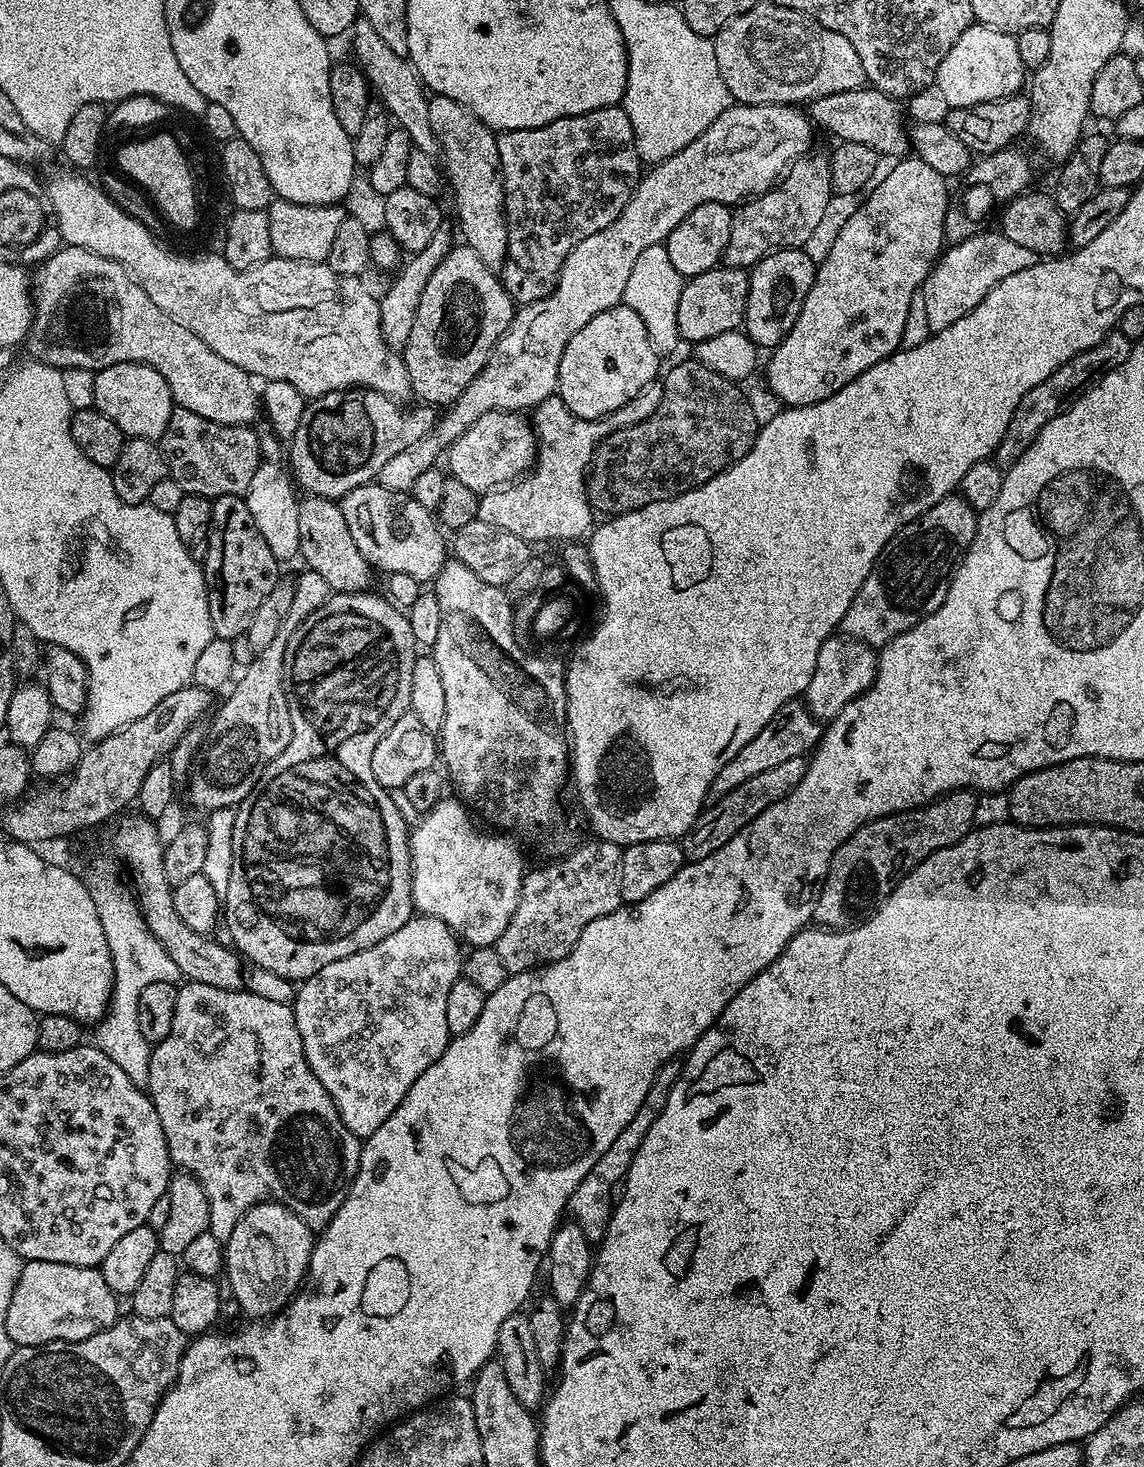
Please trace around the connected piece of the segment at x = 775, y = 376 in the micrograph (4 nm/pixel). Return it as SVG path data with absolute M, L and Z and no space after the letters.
M912 154L907 158L897 159L893 164L896 165L885 176L883 173L875 181L874 187L863 197L865 200L845 218L844 225L837 230L836 237L833 238L832 245L829 246L828 253L824 256L824 261L822 259L819 261L816 277L814 278L814 286L810 286L810 294L806 294L806 302L802 302L802 310L798 314L798 322L794 322L790 334L786 334L783 342L776 348L771 349L769 356L772 357L768 360L768 381L766 381L766 387L777 397L781 405L797 408L798 406L806 406L814 402L822 402L826 398L830 398L830 394L842 390L842 386L854 382L854 378L858 378L858 374L870 370L870 366L882 362L887 356L891 356L893 352L901 347L903 327L906 325L910 298L913 297L915 291L921 289L920 268L924 268L923 270L931 269L941 253L945 251L944 223L946 222L946 210L950 206L950 200L948 200L949 181L946 177L938 174L938 170L933 170L932 167L926 166L926 162L922 162L916 155Z

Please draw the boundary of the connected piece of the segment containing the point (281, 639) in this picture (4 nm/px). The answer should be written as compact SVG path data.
M307 570L301 572L300 577L295 577L294 599L274 642L251 657L253 660L249 662L248 669L245 672L243 669L231 685L224 705L215 709L216 717L211 717L204 747L186 779L188 800L196 808L236 808L252 793L265 766L274 762L274 758L278 758L278 754L282 754L290 742L292 727L284 666L286 646L296 627L306 622L306 618L310 618L318 606L327 602L330 595L322 574Z

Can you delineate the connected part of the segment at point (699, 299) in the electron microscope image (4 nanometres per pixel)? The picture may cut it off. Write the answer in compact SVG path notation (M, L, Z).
M717 266L685 279L677 312L681 341L689 340L689 345L695 346L718 334L737 331L744 322L747 297L748 272L742 268Z

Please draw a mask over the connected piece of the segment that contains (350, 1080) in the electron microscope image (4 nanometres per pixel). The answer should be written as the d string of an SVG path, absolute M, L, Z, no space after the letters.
M416 914L406 922L406 926L402 926L402 930L394 930L394 934L390 934L390 938L382 938L382 942L378 942L374 946L370 946L366 950L358 950L358 954L350 954L350 958L338 958L338 962L330 962L330 966L322 966L322 970L318 970L318 974L314 974L296 988L294 1001L296 1025L298 1034L302 1034L306 1062L310 1062L310 1070L314 1070L318 1082L322 1082L322 1086L326 1086L326 1094L330 1094L342 1122L355 1136L367 1138L370 1134L374 1134L374 1130L378 1130L378 1126L382 1126L382 1122L386 1122L386 1118L390 1118L390 1114L394 1114L394 1110L398 1110L398 1106L406 1098L410 1086L414 1086L414 1082L418 1082L418 1078L423 1072L430 1066L434 1066L434 1062L438 1062L438 1058L442 1058L450 1039L446 1026L446 998L450 998L450 994L457 987L456 979L459 981L462 976L462 951L460 952L460 948L462 949L461 941L456 933L450 930L450 926L446 926L446 922L433 916Z

